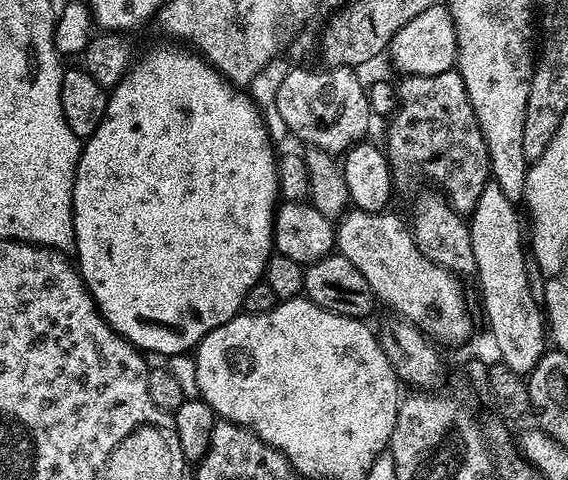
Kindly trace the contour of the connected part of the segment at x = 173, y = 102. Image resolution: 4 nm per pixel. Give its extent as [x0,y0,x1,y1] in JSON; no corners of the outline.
[74,44,280,356]

